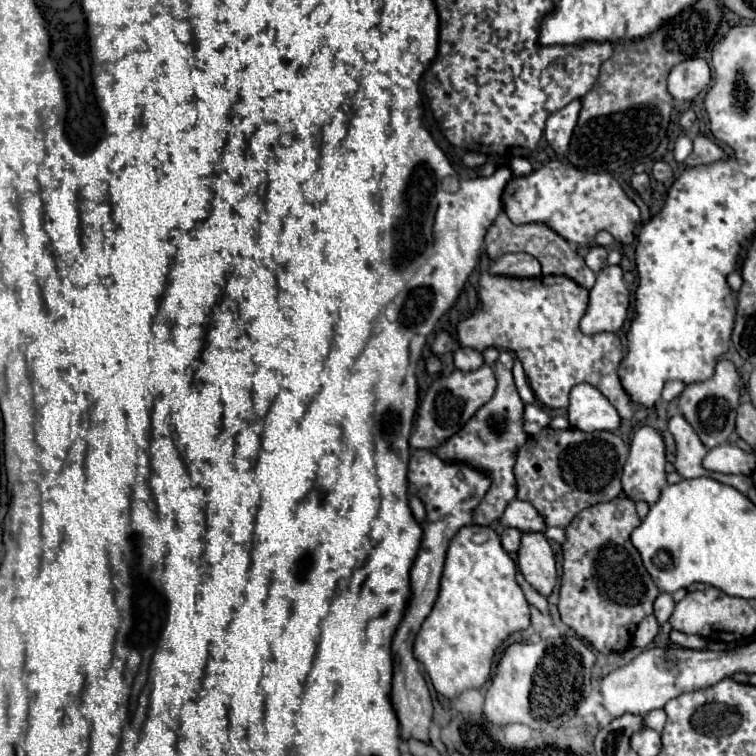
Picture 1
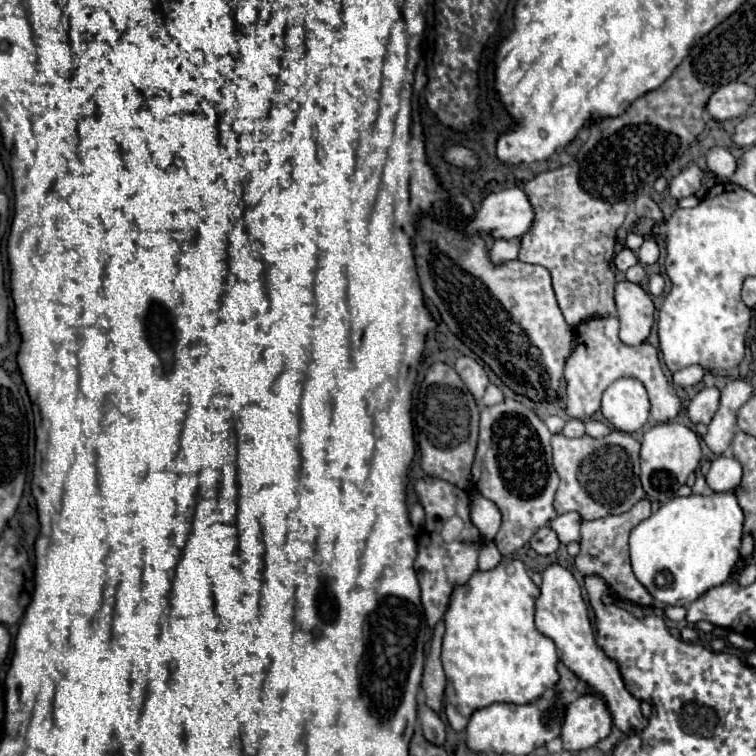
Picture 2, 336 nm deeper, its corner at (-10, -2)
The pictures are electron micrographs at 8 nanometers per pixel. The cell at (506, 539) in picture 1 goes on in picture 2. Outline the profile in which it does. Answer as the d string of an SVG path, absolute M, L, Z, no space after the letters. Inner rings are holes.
M540 528L532 540L530 540L530 546L538 552L538 554L554 554L560 546L560 540L558 540L558 534L552 530L552 528Z

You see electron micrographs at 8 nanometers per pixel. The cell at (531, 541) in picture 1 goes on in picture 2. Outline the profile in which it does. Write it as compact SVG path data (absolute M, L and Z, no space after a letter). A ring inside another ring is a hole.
M558 564L548 566L542 574L540 592L542 594L536 602L536 628L538 628L538 632L556 644L560 660L576 674L576 678L584 680L590 688L594 688L602 696L602 700L606 702L606 706L614 718L614 726L618 726L628 736L642 732L642 728L646 728L646 718L640 712L640 700L636 700L626 690L626 684L622 680L622 674L620 674L616 660L608 658L604 654L604 650L596 644L594 628L592 628L592 622L588 616L588 606L582 600L580 584L572 576L572 572L568 572L566 568L562 568Z

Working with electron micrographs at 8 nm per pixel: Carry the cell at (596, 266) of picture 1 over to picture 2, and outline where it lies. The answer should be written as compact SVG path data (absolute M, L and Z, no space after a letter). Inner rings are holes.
M622 248L622 250L620 250L616 256L614 256L614 264L616 264L616 268L618 268L618 270L626 272L630 266L638 264L638 258L636 258L636 254L634 254L632 250Z

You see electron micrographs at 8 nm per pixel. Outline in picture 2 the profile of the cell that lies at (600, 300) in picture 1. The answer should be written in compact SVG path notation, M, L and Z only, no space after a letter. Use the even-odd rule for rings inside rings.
M634 282L616 284L616 306L620 320L620 340L628 346L638 346L646 342L654 324L654 304L650 294Z

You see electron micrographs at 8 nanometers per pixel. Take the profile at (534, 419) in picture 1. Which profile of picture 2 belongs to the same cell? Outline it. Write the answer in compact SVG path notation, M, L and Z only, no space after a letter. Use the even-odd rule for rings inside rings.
M568 420L562 432L564 432L568 438L580 438L580 436L586 434L586 432L584 432L584 422L582 422L582 420Z

